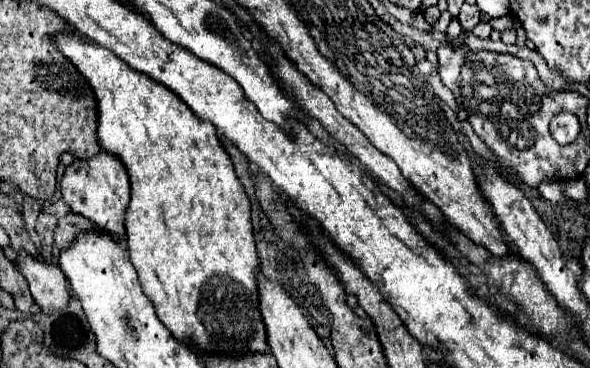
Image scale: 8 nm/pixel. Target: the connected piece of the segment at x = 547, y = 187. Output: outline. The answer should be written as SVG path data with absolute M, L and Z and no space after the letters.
M544 181L538 186L540 195L553 204L565 202L567 197L558 181Z

